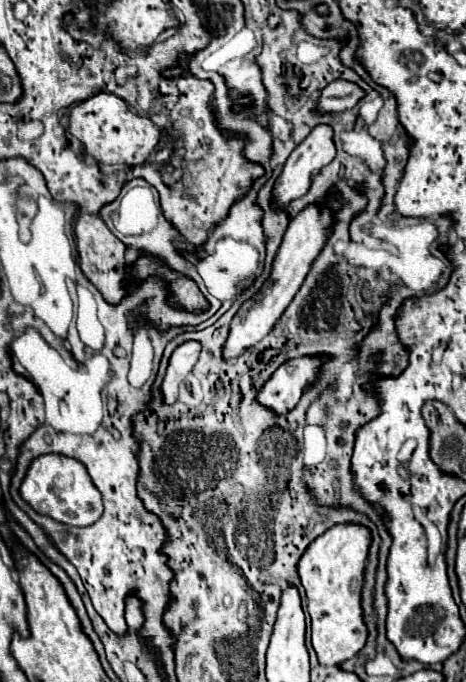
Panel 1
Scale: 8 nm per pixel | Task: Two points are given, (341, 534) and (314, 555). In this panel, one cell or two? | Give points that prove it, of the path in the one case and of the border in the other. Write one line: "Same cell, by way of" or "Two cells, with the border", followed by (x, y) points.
Same cell, by way of (328, 549)

